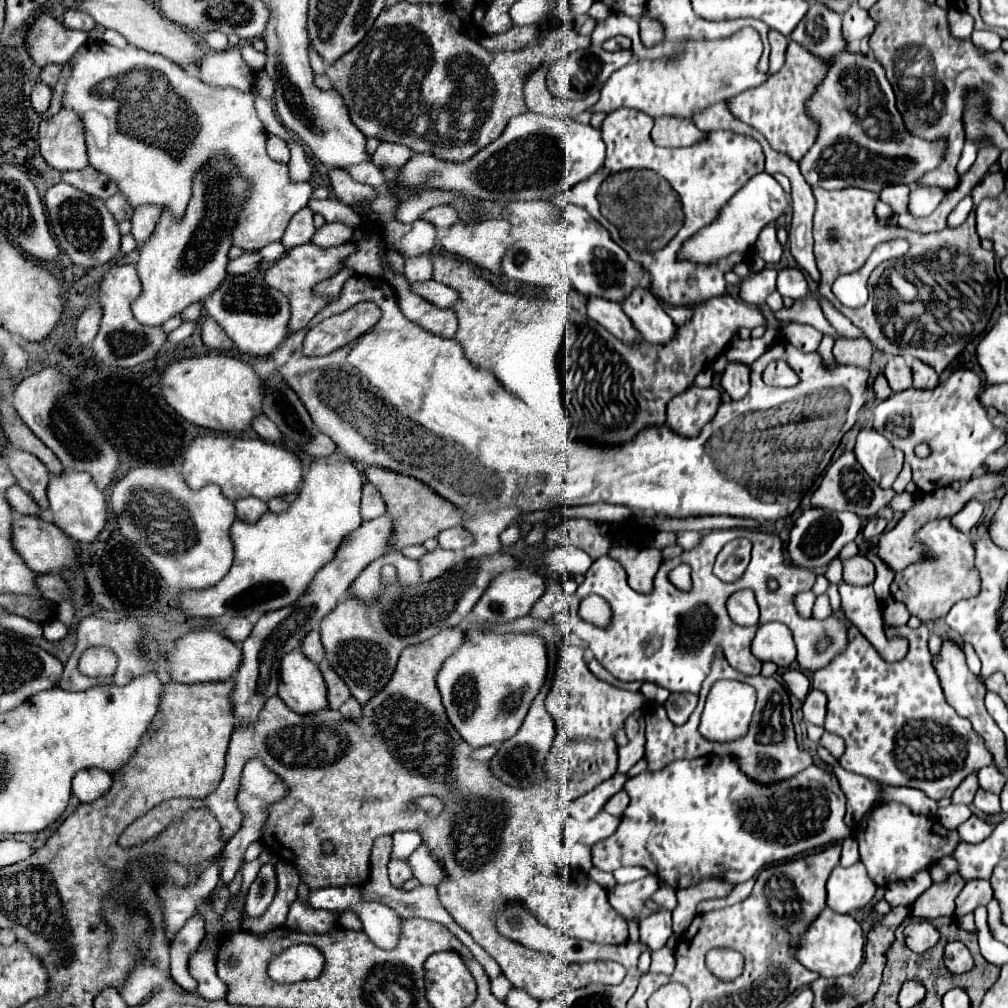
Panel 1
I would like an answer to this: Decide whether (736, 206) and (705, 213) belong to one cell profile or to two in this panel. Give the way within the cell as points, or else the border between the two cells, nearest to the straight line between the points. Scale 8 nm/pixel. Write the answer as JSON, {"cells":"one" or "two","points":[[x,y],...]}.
{"cells":"two","points":[[692,238],[706,226],[712,225],[716,218],[719,217],[720,210],[723,210],[726,202],[749,182]]}

